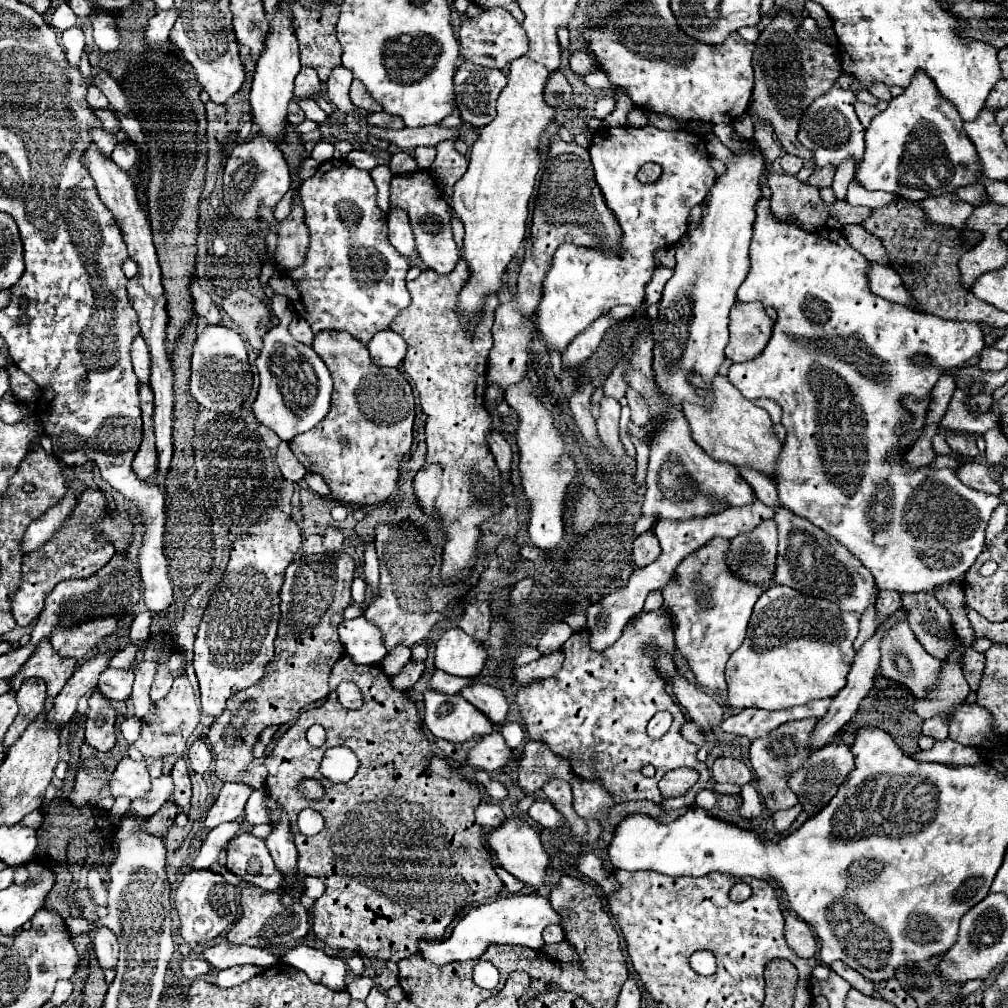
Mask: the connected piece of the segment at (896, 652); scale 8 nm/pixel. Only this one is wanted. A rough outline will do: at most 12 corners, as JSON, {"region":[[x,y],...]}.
{"region":[[906,621],[882,637],[882,675],[916,697],[938,679],[940,661]]}

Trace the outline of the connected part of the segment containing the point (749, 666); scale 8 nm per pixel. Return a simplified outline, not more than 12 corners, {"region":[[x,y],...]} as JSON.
{"region":[[774,585],[726,665],[730,709],[846,687],[858,617]]}

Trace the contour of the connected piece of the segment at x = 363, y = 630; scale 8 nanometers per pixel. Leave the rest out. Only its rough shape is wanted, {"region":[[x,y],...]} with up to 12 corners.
{"region":[[364,617],[342,621],[340,639],[360,665],[382,663],[382,631]]}

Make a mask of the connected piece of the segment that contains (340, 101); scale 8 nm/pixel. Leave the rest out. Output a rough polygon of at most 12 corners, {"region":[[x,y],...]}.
{"region":[[346,67],[332,69],[326,85],[328,99],[352,113],[349,90],[354,77]]}

